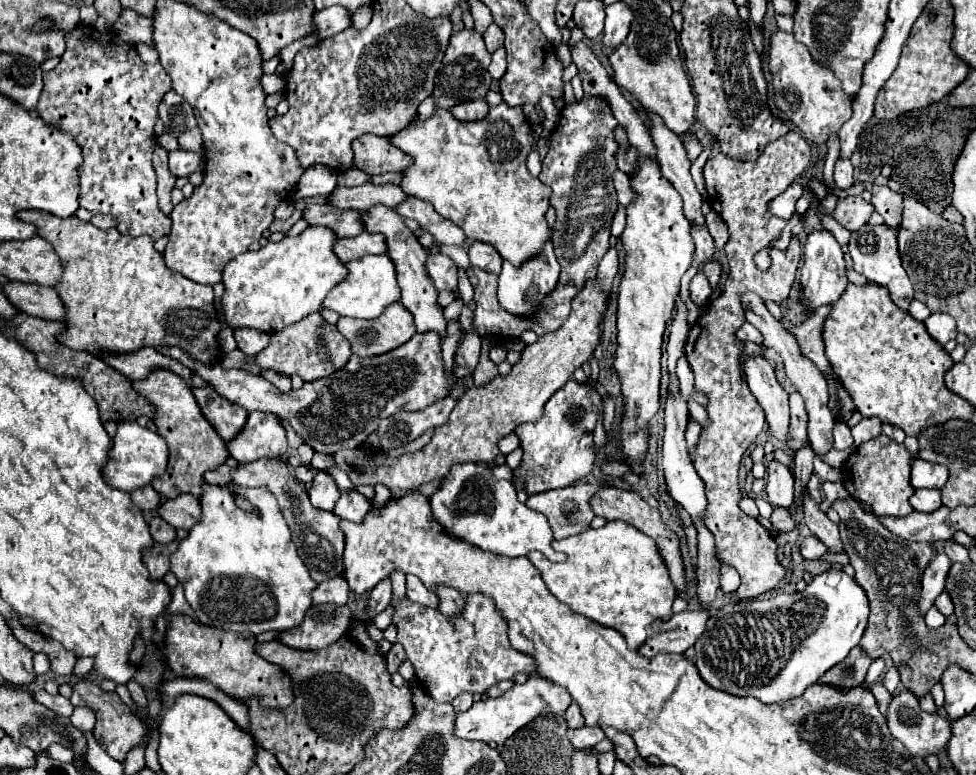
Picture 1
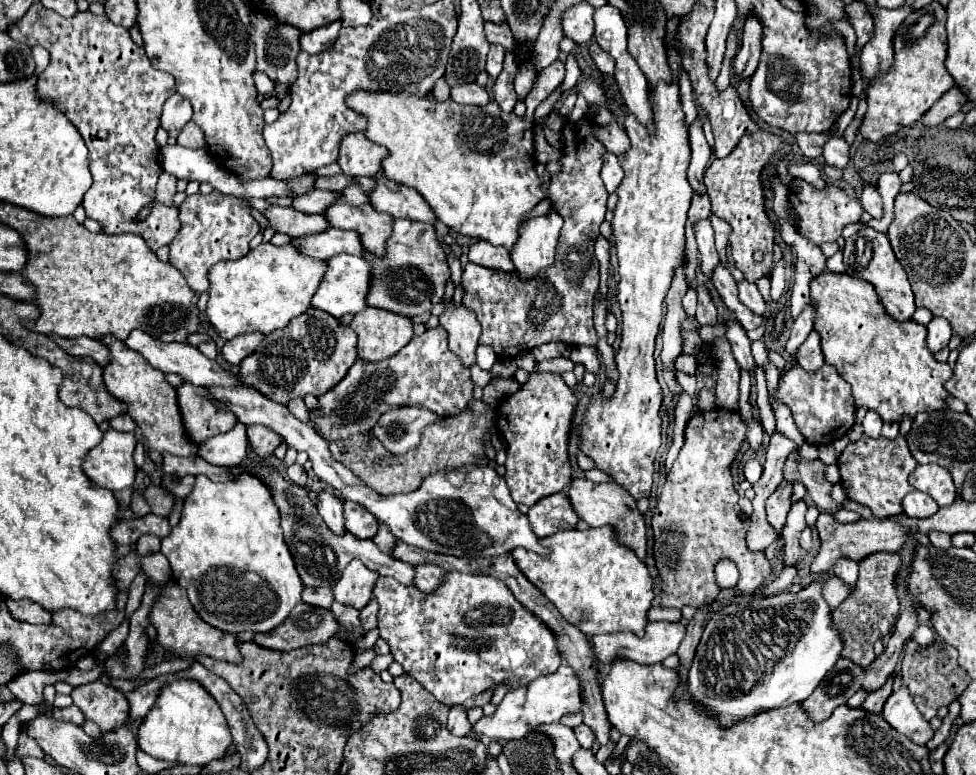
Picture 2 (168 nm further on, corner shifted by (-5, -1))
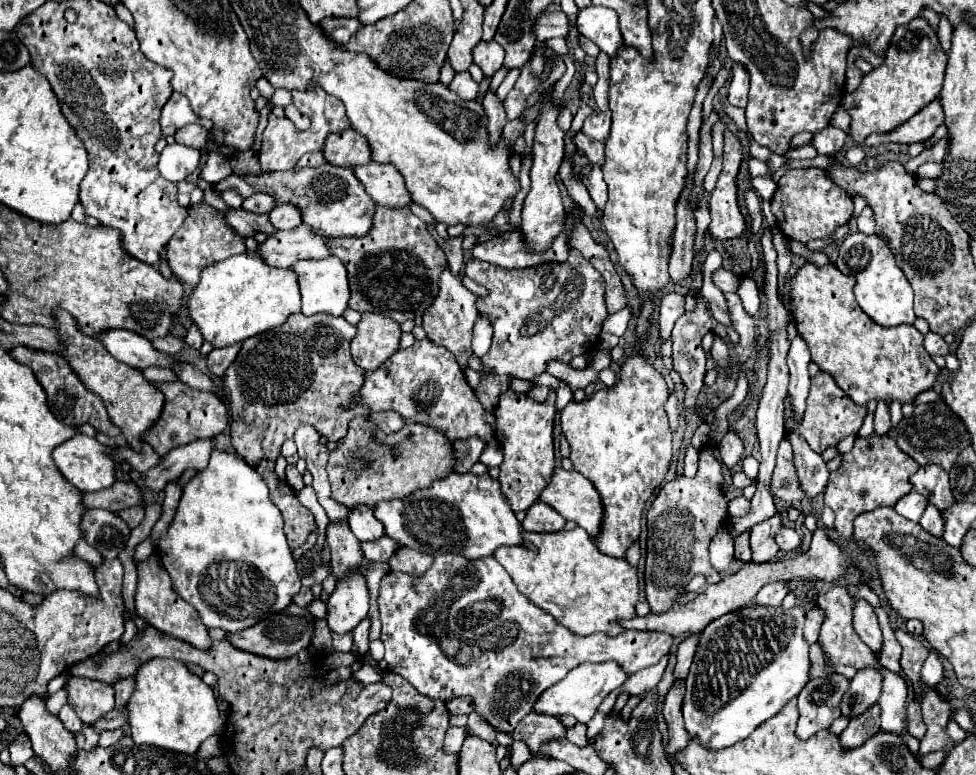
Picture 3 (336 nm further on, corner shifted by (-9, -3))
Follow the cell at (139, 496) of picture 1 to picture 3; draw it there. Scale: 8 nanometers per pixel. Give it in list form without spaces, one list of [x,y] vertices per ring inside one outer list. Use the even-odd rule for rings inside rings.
[[[134,506],[134,508],[126,508],[122,512],[118,512],[118,516],[130,524],[130,528],[136,528],[142,520],[144,520],[144,508],[142,506]]]

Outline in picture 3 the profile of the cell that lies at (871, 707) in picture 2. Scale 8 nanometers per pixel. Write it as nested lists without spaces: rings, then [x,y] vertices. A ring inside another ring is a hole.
[[[872,706],[862,716],[852,718],[848,728],[840,734],[840,744],[844,748],[858,748],[858,746],[862,746],[870,736],[880,732],[878,720],[880,720],[880,708],[878,706]]]

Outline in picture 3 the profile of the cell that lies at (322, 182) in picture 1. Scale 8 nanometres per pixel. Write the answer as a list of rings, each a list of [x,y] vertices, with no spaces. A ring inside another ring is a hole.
[[[174,142],[162,150],[158,160],[158,170],[166,180],[180,182],[190,172],[196,170],[198,160],[200,160],[200,150]]]

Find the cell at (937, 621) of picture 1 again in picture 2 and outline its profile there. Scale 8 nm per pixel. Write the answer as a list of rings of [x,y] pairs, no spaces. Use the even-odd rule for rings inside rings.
[[[922,624],[922,626],[914,632],[914,640],[916,640],[920,646],[930,646],[932,640],[934,640],[934,630],[932,630],[932,626]]]

